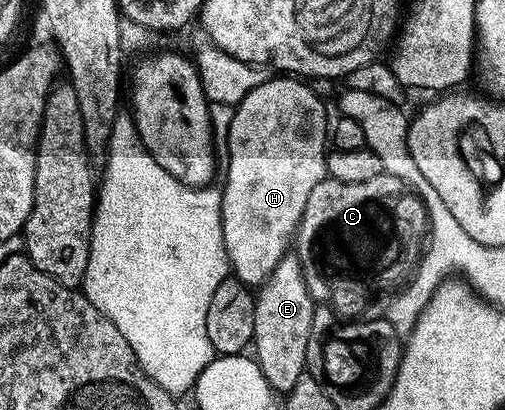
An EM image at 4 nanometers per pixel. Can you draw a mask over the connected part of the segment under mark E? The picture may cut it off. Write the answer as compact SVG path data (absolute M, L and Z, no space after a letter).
M297 256L282 257L280 263L276 263L270 278L263 281L257 290L254 302L252 353L264 379L268 379L275 394L290 393L292 387L296 387L298 380L307 372L305 348L308 347L309 333L313 329L315 308L314 296L308 291Z

